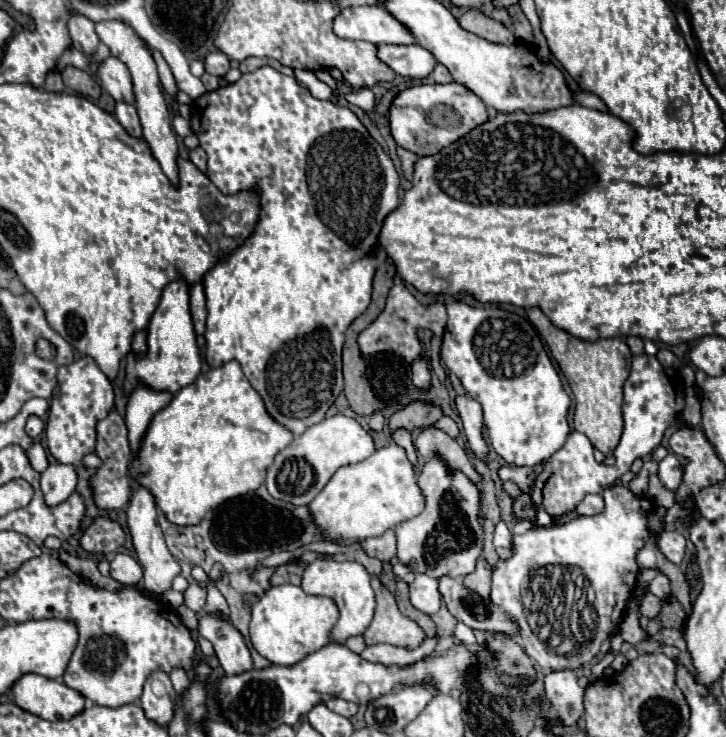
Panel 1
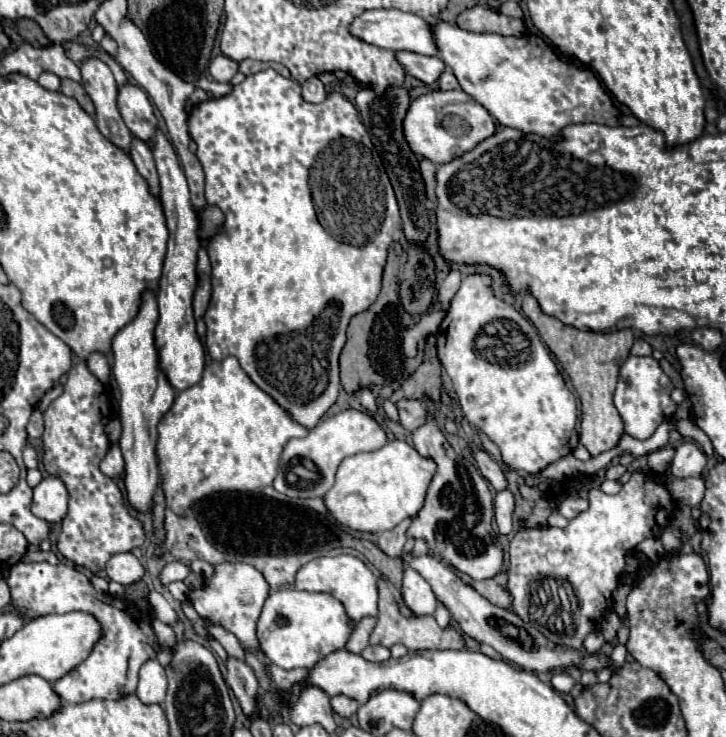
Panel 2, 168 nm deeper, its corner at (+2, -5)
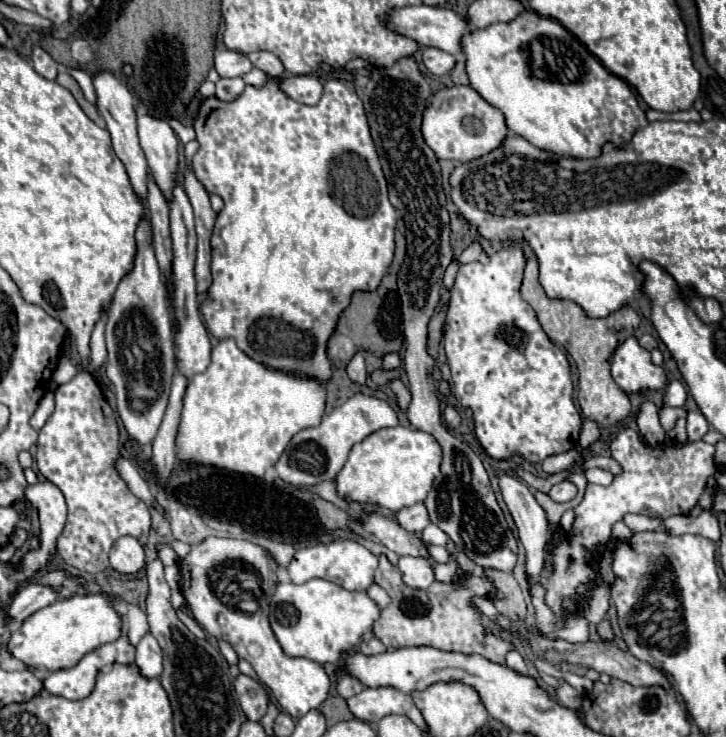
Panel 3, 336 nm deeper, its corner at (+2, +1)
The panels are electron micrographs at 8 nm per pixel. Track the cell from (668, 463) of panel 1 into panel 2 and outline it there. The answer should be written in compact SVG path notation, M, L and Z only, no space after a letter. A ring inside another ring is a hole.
M683 441L677 445L677 453L671 463L671 473L675 477L699 477L707 465L705 453L693 441Z

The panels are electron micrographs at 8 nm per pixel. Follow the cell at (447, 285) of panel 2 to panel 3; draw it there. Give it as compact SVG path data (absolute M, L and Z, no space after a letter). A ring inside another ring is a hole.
M471 245L471 247L467 247L459 257L457 257L457 261L459 261L459 265L465 265L465 263L469 263L469 261L483 261L483 263L487 263L487 255L481 251L481 245Z

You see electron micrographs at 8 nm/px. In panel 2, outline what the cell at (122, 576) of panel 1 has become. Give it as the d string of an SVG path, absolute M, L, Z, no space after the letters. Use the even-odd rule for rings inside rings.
M115 553L107 561L107 575L111 581L117 581L121 585L131 585L143 577L143 565L133 553Z

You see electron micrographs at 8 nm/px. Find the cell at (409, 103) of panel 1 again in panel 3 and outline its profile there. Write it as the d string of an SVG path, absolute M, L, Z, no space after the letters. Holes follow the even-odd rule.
M443 87L439 93L431 95L423 111L421 133L437 159L465 163L499 147L507 135L507 125L503 113L489 105L473 87Z

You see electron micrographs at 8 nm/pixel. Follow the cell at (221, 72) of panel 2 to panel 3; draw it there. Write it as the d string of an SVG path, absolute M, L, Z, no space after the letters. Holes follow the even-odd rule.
M223 49L215 53L215 69L221 77L239 77L247 71L251 71L251 61L239 53L239 51L231 51L231 49Z

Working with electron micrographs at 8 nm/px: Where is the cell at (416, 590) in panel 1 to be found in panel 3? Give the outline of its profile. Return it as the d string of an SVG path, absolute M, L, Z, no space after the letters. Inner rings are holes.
M399 557L397 569L401 571L403 583L411 589L427 591L435 581L433 567L425 559L419 559L419 557Z

